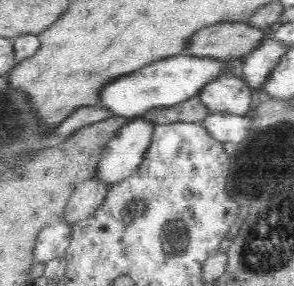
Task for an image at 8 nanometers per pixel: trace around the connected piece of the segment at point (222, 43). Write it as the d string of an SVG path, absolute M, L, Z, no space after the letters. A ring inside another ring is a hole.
M248 22L217 23L193 34L181 54L237 64L239 58L249 55L268 35L269 30L251 27Z

